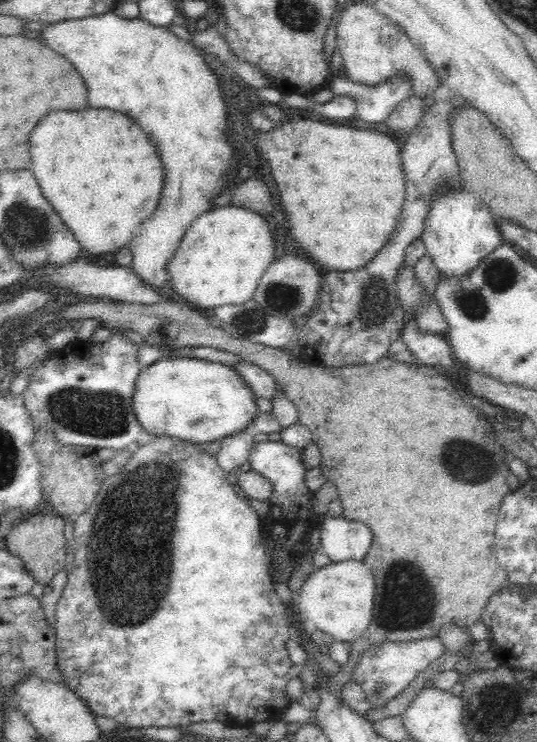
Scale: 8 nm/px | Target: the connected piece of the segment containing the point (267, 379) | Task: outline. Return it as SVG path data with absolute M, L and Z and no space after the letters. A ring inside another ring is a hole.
M240 360L229 365L238 373L240 380L244 381L244 384L251 390L255 398L267 398L269 400L276 391L283 395L281 390L277 388L276 381L272 379L272 376L260 369L256 364Z

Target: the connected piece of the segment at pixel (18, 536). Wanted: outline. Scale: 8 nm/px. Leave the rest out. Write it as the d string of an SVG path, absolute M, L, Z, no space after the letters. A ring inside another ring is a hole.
M54 514L28 516L14 525L5 538L5 548L12 558L21 558L25 570L33 577L36 583L47 587L58 572L64 570L65 546L64 530L65 519Z

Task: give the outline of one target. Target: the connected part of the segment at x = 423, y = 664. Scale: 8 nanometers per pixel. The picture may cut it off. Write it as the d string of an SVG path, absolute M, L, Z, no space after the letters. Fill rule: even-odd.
M438 636L410 642L380 642L366 650L364 656L356 662L352 680L362 687L364 695L368 695L378 708L400 694L420 672L438 662L444 653L446 647Z

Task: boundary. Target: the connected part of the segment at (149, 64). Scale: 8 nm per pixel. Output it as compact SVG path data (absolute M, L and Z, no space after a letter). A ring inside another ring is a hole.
M113 10L108 11L102 15L92 15L81 19L68 19L61 20L56 23L48 23L45 27L38 32L37 40L40 40L46 48L50 48L52 52L64 56L66 60L70 60L70 64L76 68L76 72L82 76L86 90L88 92L88 106L92 108L110 108L110 110L116 110L122 112L126 116L129 116L152 140L152 144L156 146L156 150L160 152L162 156L162 163L164 163L164 172L166 172L166 184L164 184L164 200L160 200L160 208L158 212L154 212L154 216L150 216L142 226L137 228L133 240L130 242L129 248L133 255L133 262L131 270L140 276L140 279L150 285L150 287L156 289L163 294L165 299L169 299L169 291L167 291L168 275L166 275L166 262L172 258L184 232L185 228L203 212L206 212L210 208L210 200L214 196L219 196L224 190L233 183L230 178L224 178L226 174L226 162L232 156L232 147L226 143L225 132L227 130L226 122L226 107L224 106L224 99L218 88L218 79L216 75L212 73L212 70L204 64L204 53L200 51L194 44L190 44L186 39L180 39L174 34L168 32L167 27L154 26L148 24L144 20L136 18L124 18L116 14Z

